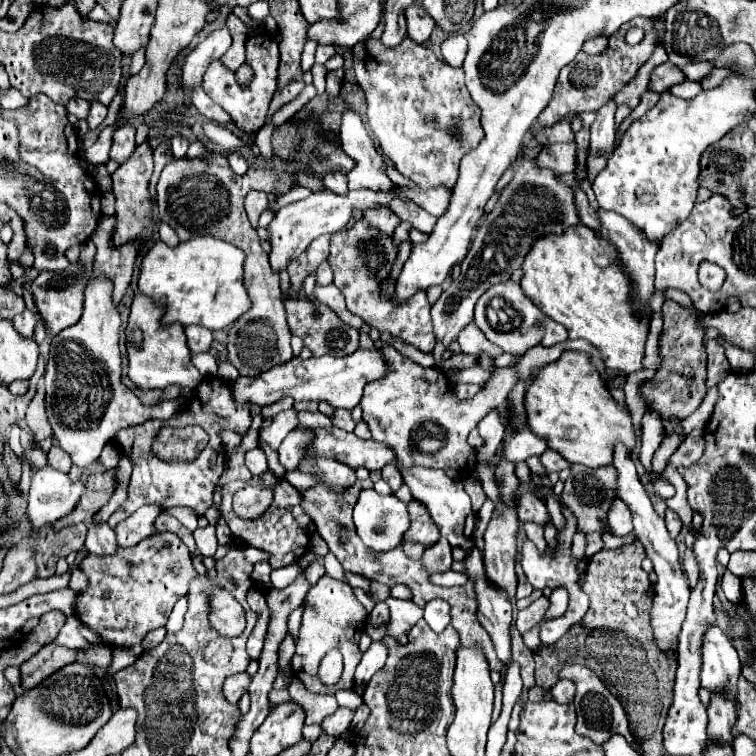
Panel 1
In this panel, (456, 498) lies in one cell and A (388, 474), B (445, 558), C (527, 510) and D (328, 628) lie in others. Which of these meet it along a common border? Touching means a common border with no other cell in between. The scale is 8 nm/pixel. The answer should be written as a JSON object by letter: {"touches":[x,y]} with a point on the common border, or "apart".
{"A":{"touches":[401,475]},"B":{"touches":[447,540]},"C":"apart","D":"apart"}

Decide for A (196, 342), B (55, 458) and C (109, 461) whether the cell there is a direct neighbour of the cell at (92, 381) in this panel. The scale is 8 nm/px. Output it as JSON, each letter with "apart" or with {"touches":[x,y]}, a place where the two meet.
{"A":"apart","B":{"touches":[65,452]},"C":{"touches":[103,447]}}

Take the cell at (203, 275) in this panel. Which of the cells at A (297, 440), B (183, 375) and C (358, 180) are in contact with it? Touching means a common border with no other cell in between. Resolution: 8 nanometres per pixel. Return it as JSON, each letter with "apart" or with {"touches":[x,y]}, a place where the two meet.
{"A":"apart","B":{"touches":[171,323]},"C":"apart"}

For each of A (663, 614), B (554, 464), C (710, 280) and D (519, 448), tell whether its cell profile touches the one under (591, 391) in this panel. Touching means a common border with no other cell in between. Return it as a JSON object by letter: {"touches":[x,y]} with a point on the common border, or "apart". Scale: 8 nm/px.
{"A":{"touches":[620,443]},"B":{"touches":[559,454]},"C":"apart","D":{"touches":[537,435]}}

